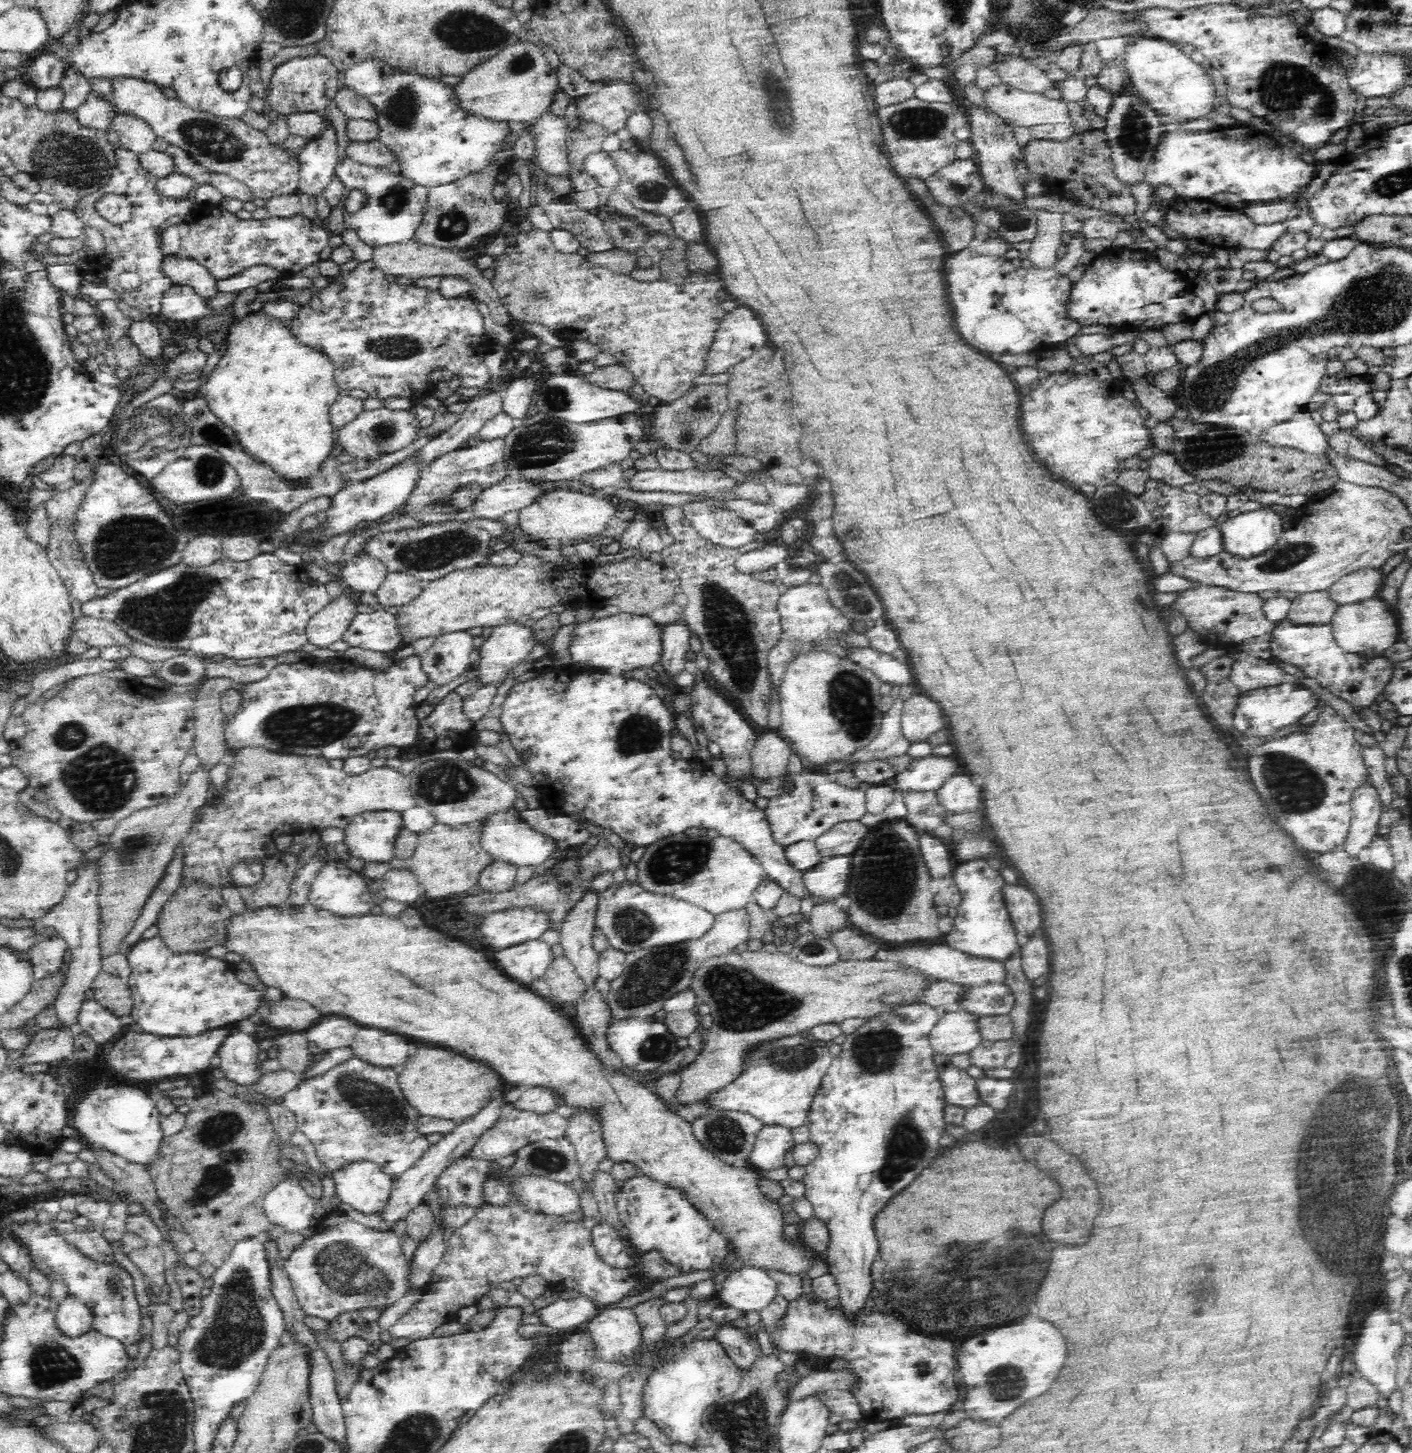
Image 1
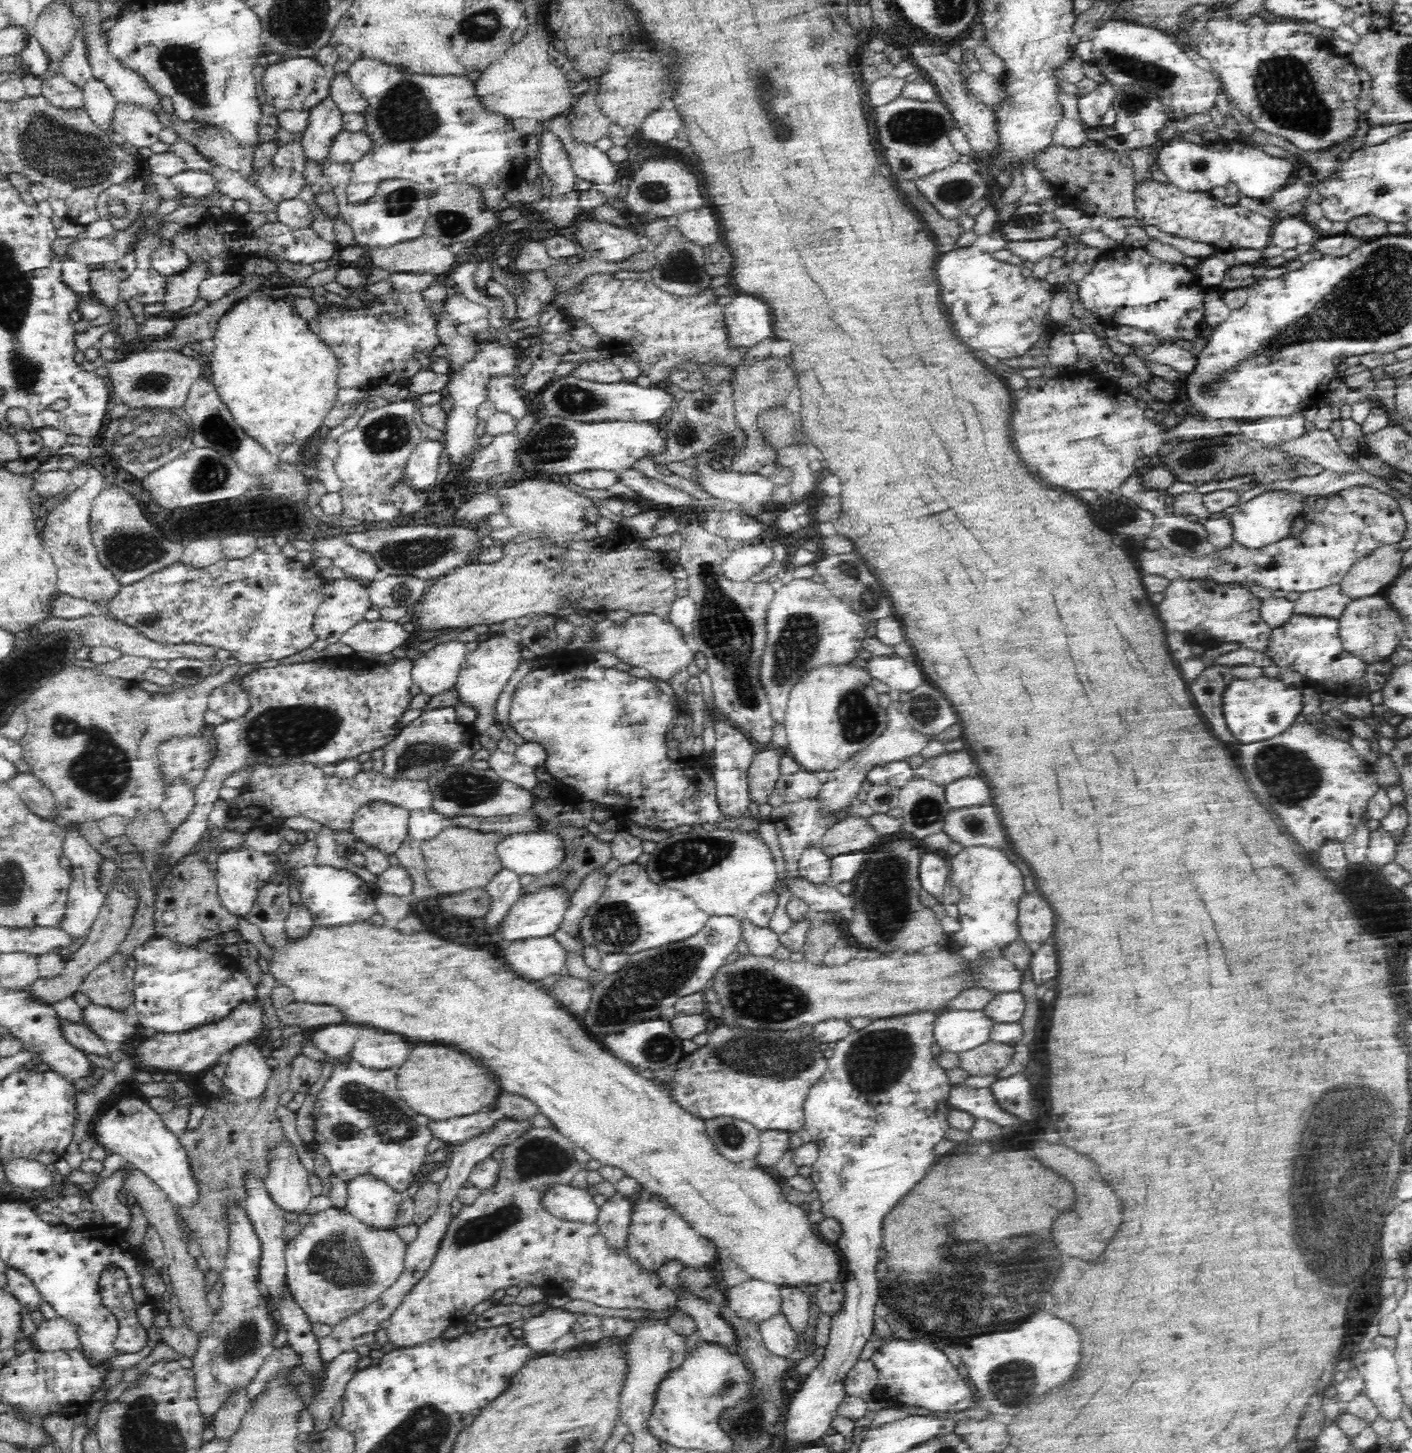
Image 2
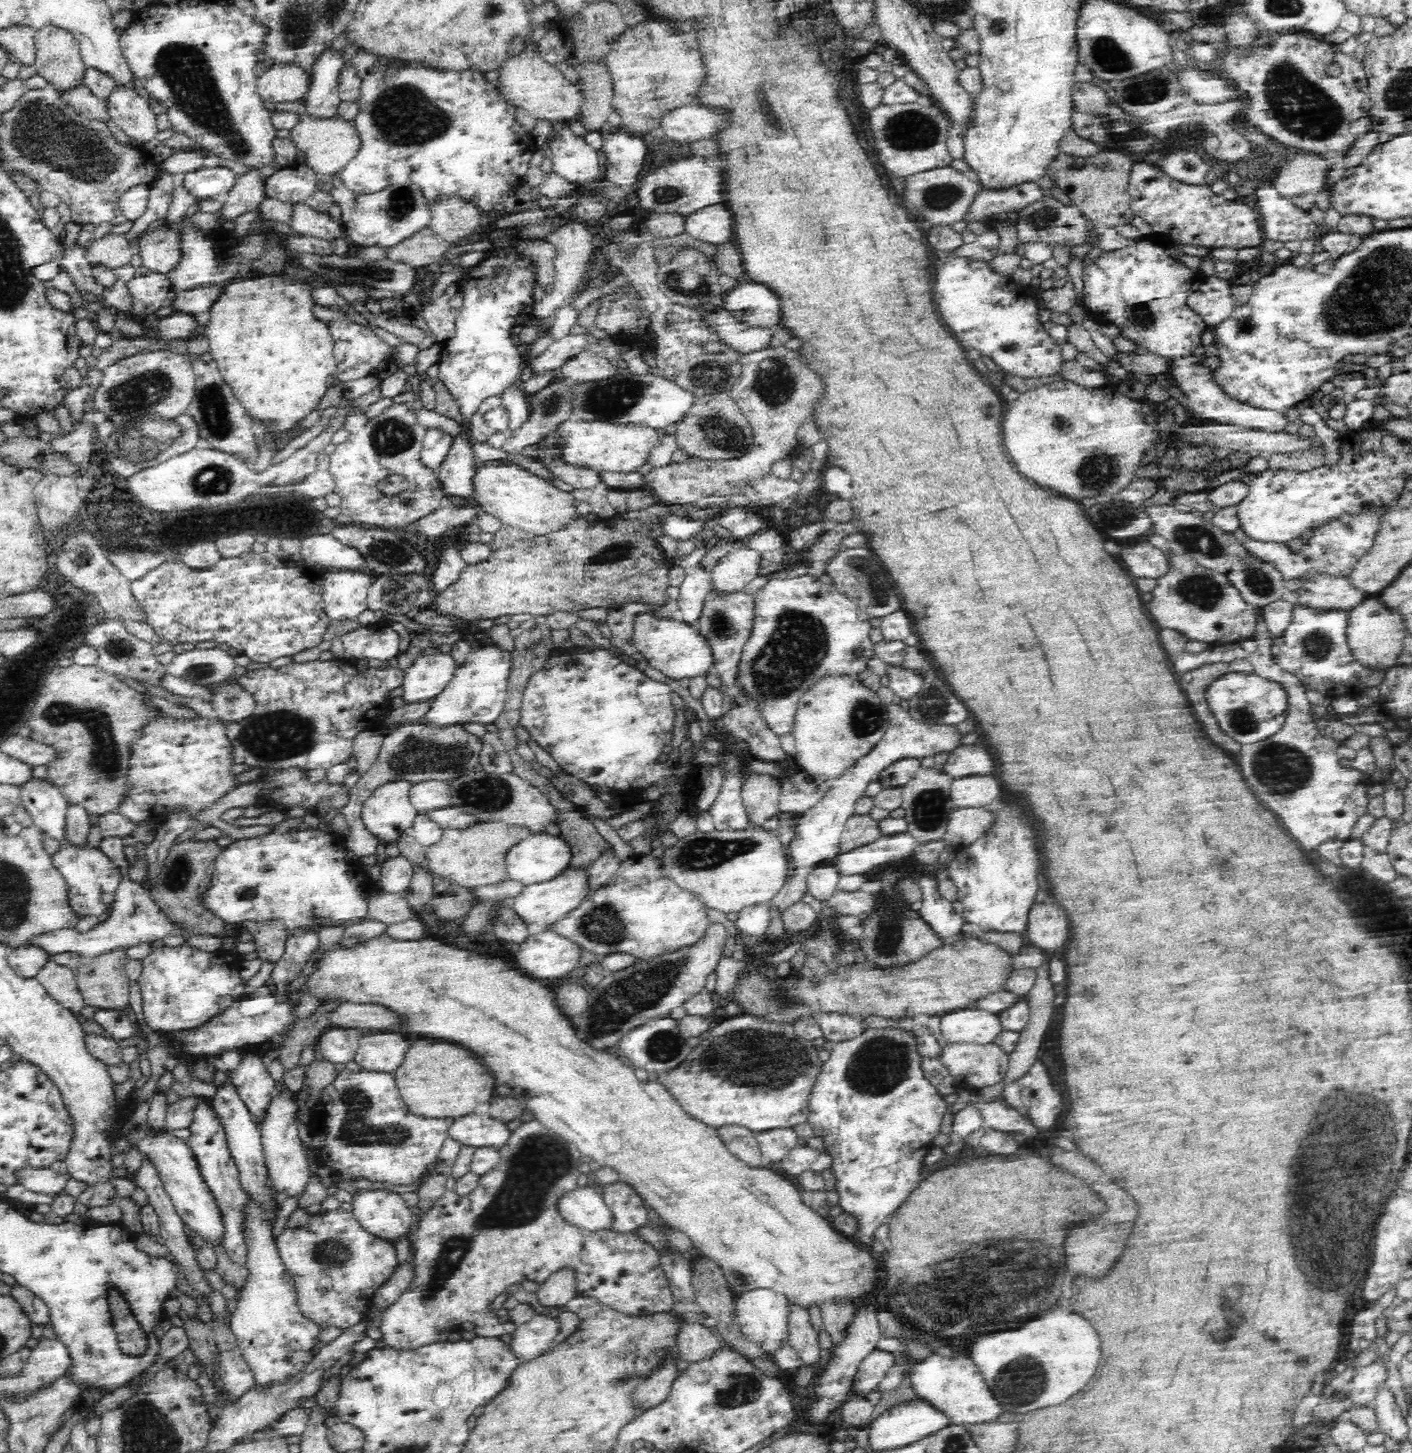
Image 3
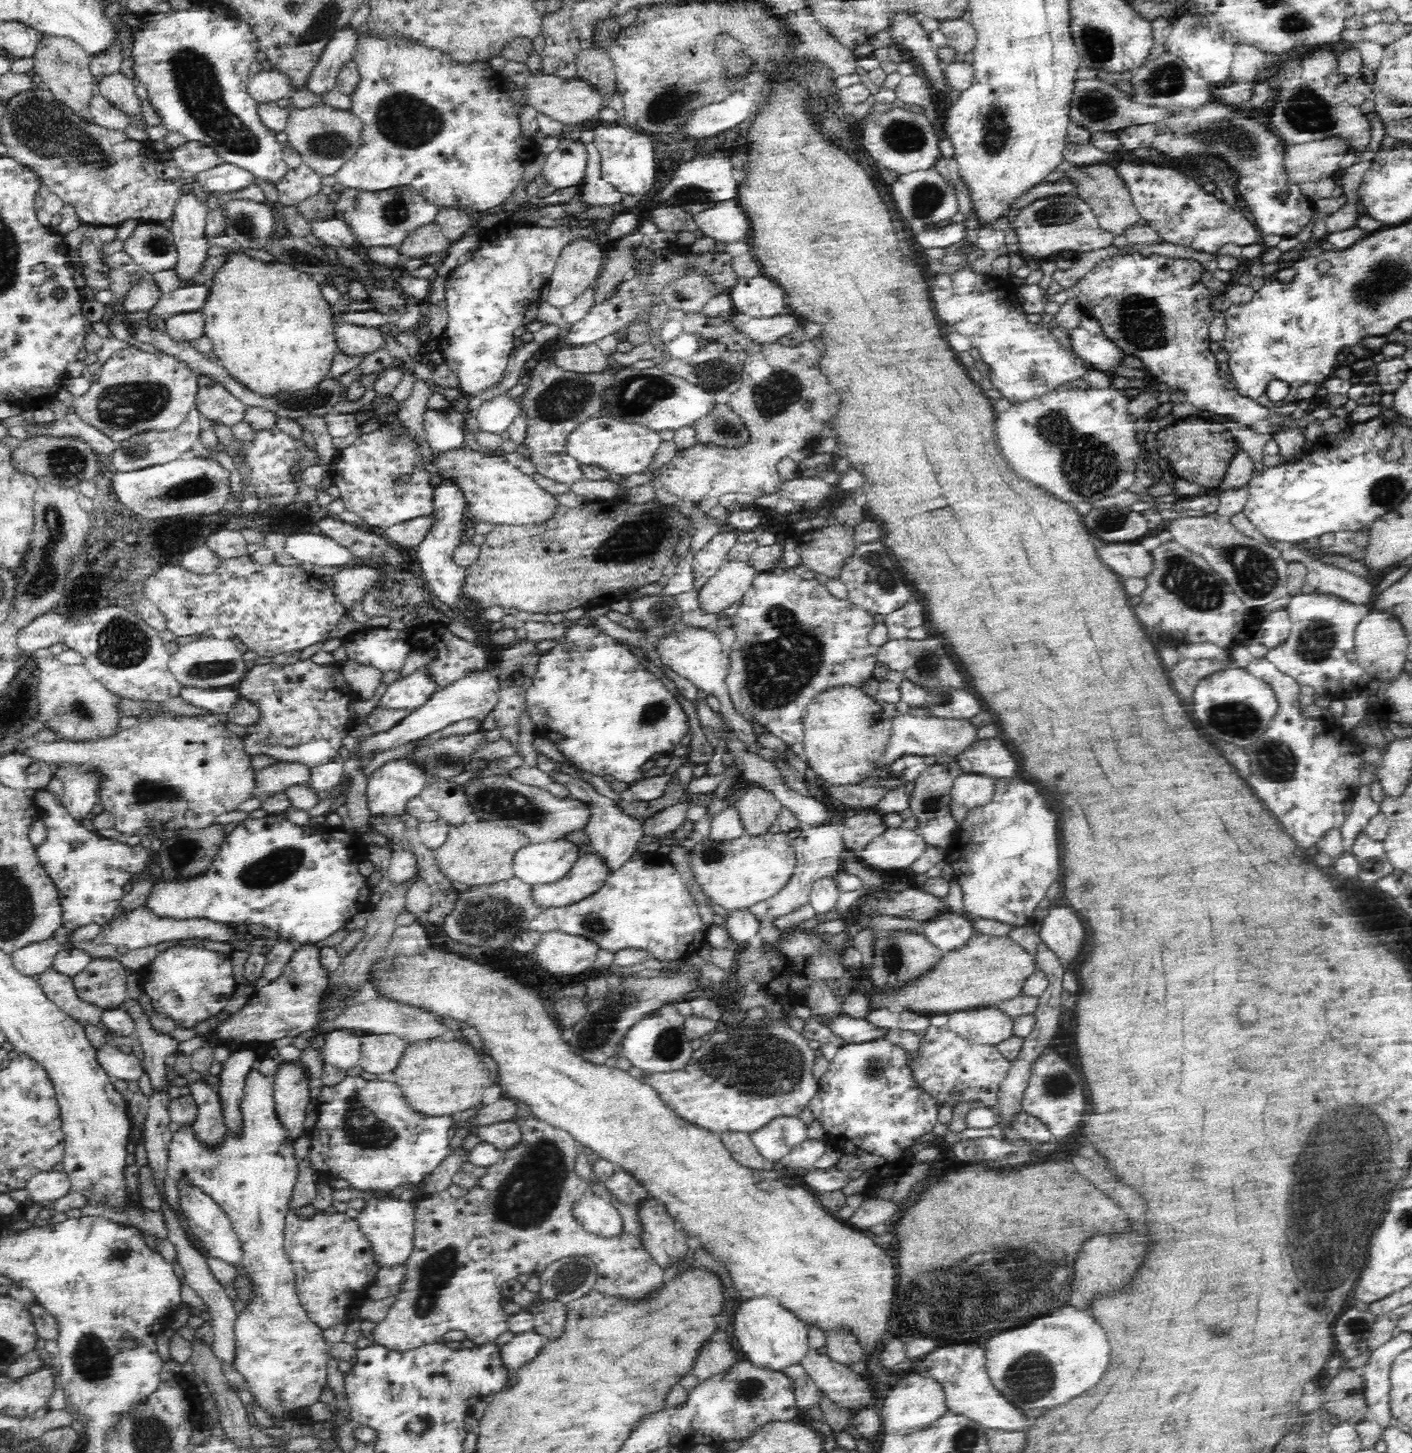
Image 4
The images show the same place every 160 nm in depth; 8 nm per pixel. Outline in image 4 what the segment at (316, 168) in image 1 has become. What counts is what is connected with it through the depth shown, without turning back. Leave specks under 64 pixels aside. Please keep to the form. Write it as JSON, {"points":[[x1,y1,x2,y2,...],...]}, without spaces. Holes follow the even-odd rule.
{"points":[[342,28,328,41,324,52,314,65,304,88,308,88,316,98,318,105,322,105,322,98,336,88,338,72,342,66,353,60,353,52,358,40,356,29]]}

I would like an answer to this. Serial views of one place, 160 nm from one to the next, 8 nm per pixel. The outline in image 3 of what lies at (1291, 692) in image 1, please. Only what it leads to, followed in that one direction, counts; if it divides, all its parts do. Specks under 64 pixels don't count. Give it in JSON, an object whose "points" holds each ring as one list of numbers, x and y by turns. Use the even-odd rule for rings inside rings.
{"points":[[1228,672,1210,688,1210,706,1220,720,1220,728,1240,744,1252,744,1270,738,1284,727,1289,710,1285,686,1256,673]]}

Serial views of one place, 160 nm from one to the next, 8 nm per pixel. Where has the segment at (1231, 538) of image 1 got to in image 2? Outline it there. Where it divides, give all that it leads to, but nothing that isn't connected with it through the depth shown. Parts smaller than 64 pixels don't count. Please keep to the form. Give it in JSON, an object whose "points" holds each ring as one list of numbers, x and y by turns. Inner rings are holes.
{"points":[[1271,490,1256,496,1252,500,1240,502,1238,504,1239,510,1228,515,1228,520,1233,528,1233,542,1248,550,1258,550,1258,548,1286,538,1290,534,1290,527,1294,519,1303,514,1306,498,1302,494,1287,490]]}

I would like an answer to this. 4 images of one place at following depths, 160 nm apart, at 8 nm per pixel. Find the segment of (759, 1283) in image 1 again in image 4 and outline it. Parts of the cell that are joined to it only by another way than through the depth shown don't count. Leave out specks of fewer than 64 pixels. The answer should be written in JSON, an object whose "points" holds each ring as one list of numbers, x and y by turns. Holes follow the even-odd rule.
{"points":[[757,1296,743,1301,734,1314,734,1336,742,1354,758,1367,780,1371,783,1366,798,1363,810,1348,808,1325,771,1296]]}

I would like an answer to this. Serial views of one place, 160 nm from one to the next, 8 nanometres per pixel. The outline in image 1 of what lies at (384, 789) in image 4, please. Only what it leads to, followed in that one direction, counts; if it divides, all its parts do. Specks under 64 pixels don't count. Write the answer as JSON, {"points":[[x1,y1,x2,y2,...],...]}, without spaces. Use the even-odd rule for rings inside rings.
{"points":[[364,812,344,828,346,850,352,860,390,862,395,857,395,842,403,827,400,812]]}

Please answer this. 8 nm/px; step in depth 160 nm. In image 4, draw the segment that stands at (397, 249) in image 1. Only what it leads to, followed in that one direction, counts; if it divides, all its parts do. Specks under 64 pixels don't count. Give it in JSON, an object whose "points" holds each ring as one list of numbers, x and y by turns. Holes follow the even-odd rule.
{"points":[[435,223,426,224,410,234,399,245,402,259,423,259,444,255,452,243,442,235,442,229]]}

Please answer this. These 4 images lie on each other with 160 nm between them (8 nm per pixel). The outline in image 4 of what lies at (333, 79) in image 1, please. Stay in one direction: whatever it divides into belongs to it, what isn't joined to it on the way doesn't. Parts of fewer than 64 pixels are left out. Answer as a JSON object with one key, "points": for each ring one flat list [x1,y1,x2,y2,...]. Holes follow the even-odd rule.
{"points":[[278,70,259,71,248,82,248,93,259,103,274,103,290,98,299,87,290,81,290,75]]}

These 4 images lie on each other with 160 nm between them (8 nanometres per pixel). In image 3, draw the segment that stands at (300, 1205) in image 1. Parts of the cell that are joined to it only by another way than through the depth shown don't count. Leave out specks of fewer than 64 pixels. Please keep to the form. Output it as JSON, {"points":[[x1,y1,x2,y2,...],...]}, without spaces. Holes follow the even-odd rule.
{"points":[[286,1090,272,1099,267,1106,267,1113,260,1124,261,1145,272,1189,278,1194,277,1202,281,1205,287,1198,301,1198,310,1182,310,1164,306,1150,298,1137,298,1105,291,1097,294,1092]]}

